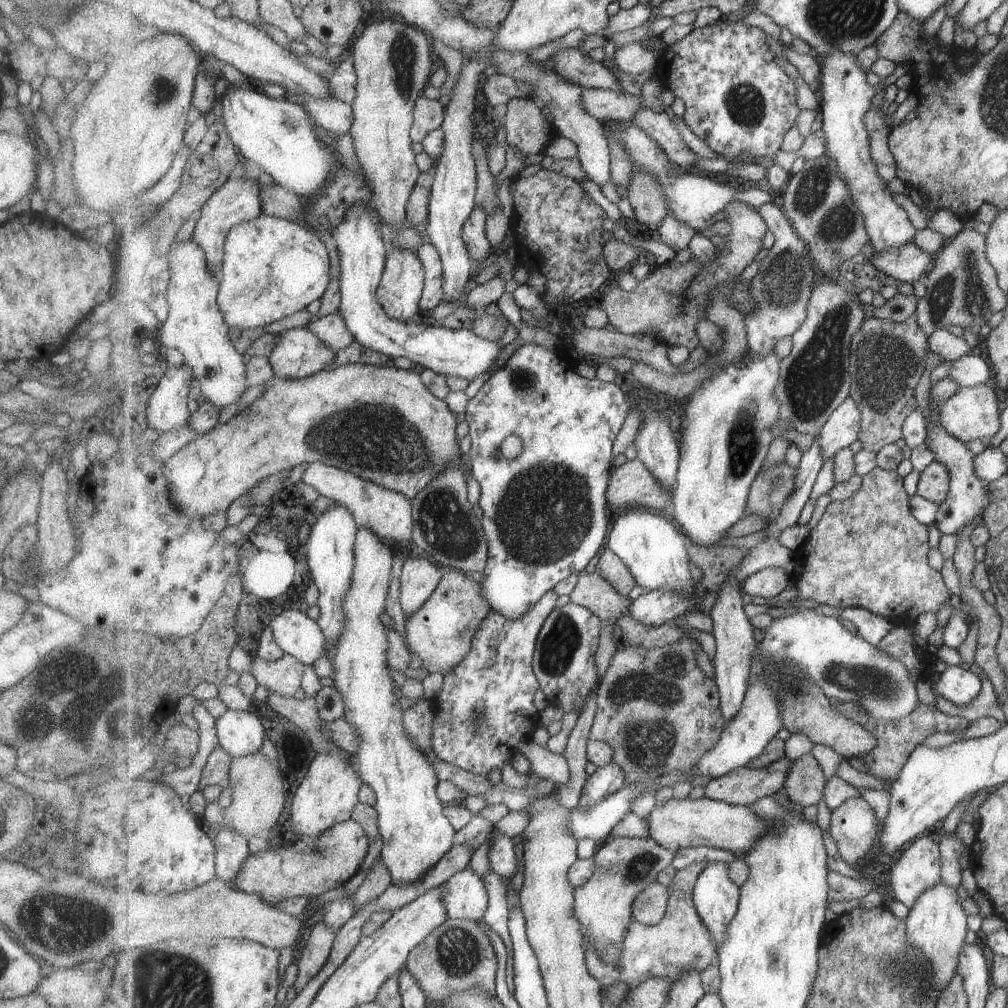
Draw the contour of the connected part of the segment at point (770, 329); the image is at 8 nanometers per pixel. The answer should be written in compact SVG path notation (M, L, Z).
M771 201L758 210L767 221L775 242L768 256L762 260L761 270L750 282L756 312L745 316L745 323L750 351L759 357L767 357L773 353L781 338L795 335L808 319L808 307L817 280L814 272L816 261L808 243L796 232L780 203Z

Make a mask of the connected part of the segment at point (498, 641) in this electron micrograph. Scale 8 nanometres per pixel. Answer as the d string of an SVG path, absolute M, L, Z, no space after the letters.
M547 592L535 606L525 612L525 616L511 620L501 612L492 611L481 623L473 648L469 656L449 674L444 674L442 691L433 701L439 708L433 725L433 748L441 760L451 762L459 768L478 776L494 772L495 768L503 771L515 756L517 744L531 739L539 723L539 709L535 706L535 696L541 688L533 670L533 660L541 629L549 615L556 610L559 595Z

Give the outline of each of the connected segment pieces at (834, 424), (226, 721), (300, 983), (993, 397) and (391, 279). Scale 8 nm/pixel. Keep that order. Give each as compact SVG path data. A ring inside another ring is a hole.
M849 398L817 433L823 457L834 457L845 448L848 448L859 439L862 432L862 413L853 398Z
M254 708L249 711L228 710L216 719L219 745L229 756L257 754L267 740L267 730Z
M323 922L311 927L306 935L306 947L298 962L298 977L293 985L301 993L327 965L336 940L336 931Z
M991 383L975 387L962 387L950 400L943 402L941 423L958 440L969 443L974 440L988 442L1001 426L1001 402Z
M390 247L384 275L377 289L377 298L381 306L390 317L401 322L411 321L419 313L419 300L424 295L423 288L426 284L426 272L421 258L415 249L402 249Z

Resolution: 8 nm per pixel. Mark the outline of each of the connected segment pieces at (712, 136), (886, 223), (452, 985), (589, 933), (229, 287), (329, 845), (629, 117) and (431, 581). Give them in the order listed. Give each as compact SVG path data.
M717 20L716 23L696 28L689 36L683 38L679 42L667 47L667 50L659 57L659 67L657 69L657 78L660 83L671 90L677 98L681 98L685 104L685 112L683 120L686 126L700 139L702 139L713 151L723 157L746 156L767 157L774 156L782 150L786 134L798 123L798 117L802 113L801 108L797 106L797 84L793 78L789 78L783 71L783 68L777 64L775 54L771 52L769 44L767 44L767 33L759 27L743 24L741 20L735 22Z
M833 50L829 56L821 60L823 72L820 76L819 95L821 97L822 129L827 136L827 156L831 156L839 164L839 172L847 182L851 196L859 210L865 216L865 224L871 245L869 252L886 252L891 248L901 248L913 243L918 230L911 224L909 214L903 206L899 206L893 198L890 186L879 176L877 162L871 152L871 136L865 126L865 116L873 107L873 96L885 90L894 81L889 77L877 86L869 84L868 72L859 64L857 56L845 54L843 50Z
M448 919L445 925L437 928L411 952L407 970L423 988L429 1001L443 1002L455 994L475 988L483 989L488 996L495 997L499 970L497 962L499 960L489 936L476 921Z
M650 836L643 839L629 839L626 837L615 837L612 842L604 845L595 854L593 877L581 887L575 888L575 916L580 921L586 943L590 943L601 956L611 945L622 945L628 938L630 925L634 922L633 906L635 900L655 882L660 875L675 860L676 852L660 845Z
M265 215L237 224L232 228L225 244L223 276L220 280L218 303L224 312L225 322L229 326L246 330L265 327L281 318L291 316L311 302L320 300L328 291L331 282L331 264L329 264L329 248L308 226L301 226L292 220Z
M350 819L321 836L303 837L289 847L270 849L259 855L252 854L245 862L241 875L229 884L239 891L259 896L273 907L297 897L315 900L325 892L341 888L360 872L361 864L369 854L370 843L364 827Z
M616 87L584 88L583 98L585 108L588 109L591 116L604 122L632 121L635 114L644 107L641 97Z
M403 555L404 566L400 579L400 604L406 618L421 610L433 596L445 573L427 558L409 558Z

